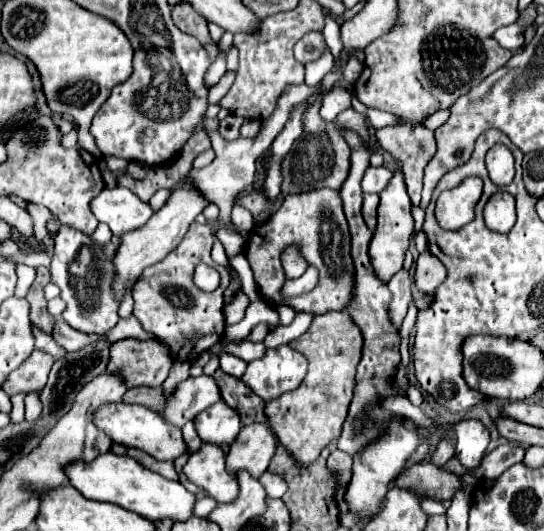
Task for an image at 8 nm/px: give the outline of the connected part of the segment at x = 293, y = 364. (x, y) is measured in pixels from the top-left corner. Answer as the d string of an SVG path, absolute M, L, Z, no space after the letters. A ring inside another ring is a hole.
M290 346L268 348L260 360L248 364L242 382L264 402L300 386L306 376L306 358Z

